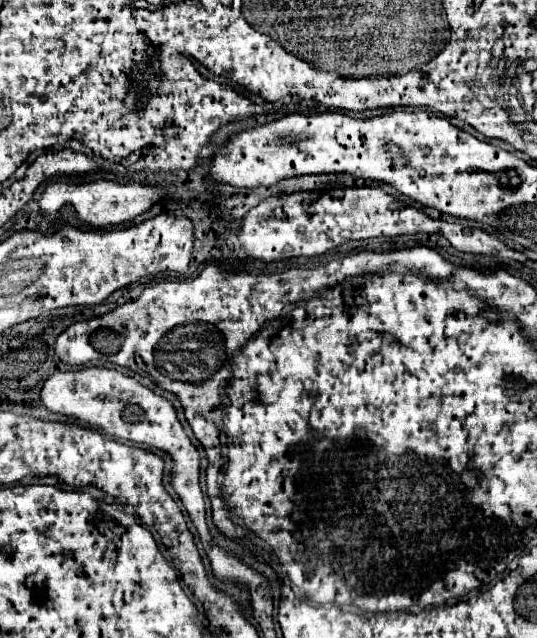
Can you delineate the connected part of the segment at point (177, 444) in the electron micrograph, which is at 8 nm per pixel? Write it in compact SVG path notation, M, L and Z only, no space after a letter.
M87 367L87 369L81 369L81 371L57 371L57 373L53 373L45 381L45 385L41 389L41 401L49 411L73 417L79 423L89 425L91 429L103 431L105 435L111 435L111 437L117 437L117 439L133 439L135 443L145 443L149 447L155 447L155 449L171 453L171 457L175 461L173 487L177 491L177 495L181 497L181 501L183 501L187 513L191 515L193 523L195 525L207 525L207 521L205 521L205 501L203 501L201 487L199 487L199 453L197 453L195 445L189 441L189 437L185 435L183 425L181 425L181 421L177 417L177 411L175 411L175 407L171 405L169 399L153 393L151 389L147 389L145 385L135 381L133 377L123 375L117 369Z

